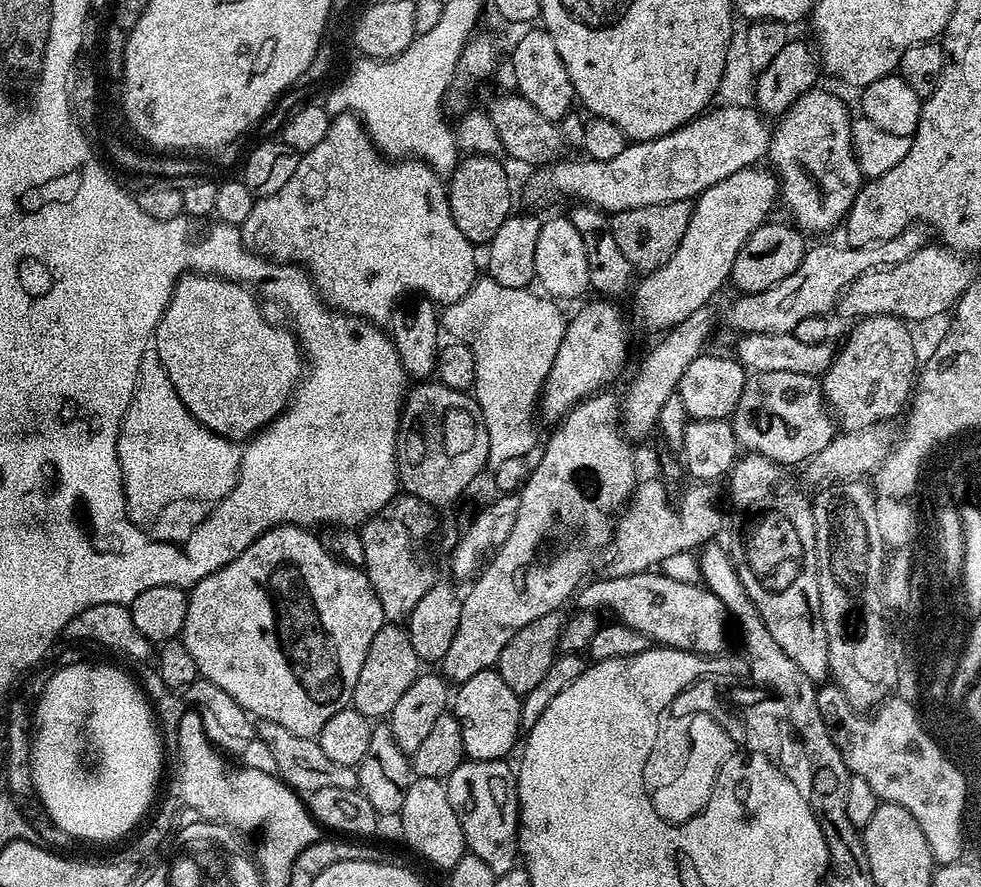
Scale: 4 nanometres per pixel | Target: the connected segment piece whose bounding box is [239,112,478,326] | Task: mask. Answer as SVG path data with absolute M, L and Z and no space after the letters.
M343 112L341 116L333 116L330 130L326 130L326 138L314 146L314 150L303 153L298 162L298 170L290 177L290 182L278 190L278 194L259 197L253 203L246 222L239 225L244 244L251 252L258 253L265 260L275 260L278 264L298 264L308 269L320 299L337 312L346 312L349 316L361 316L363 320L371 320L377 326L384 326L391 321L393 312L409 294L419 294L437 305L445 306L462 298L474 286L478 271L476 271L476 252L474 245L467 240L454 224L448 205L448 189L441 173L435 172L430 165L419 158L389 158L381 149L372 143L372 137L365 130L359 118L350 112Z

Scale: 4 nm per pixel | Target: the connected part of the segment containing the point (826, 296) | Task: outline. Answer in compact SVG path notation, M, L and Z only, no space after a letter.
M913 226L902 230L889 240L879 244L868 244L864 248L853 248L840 244L816 244L805 251L802 262L790 278L782 278L774 286L761 292L749 292L741 295L728 308L728 324L737 328L737 333L753 332L754 334L786 334L792 332L798 322L806 318L824 316L836 307L840 295L862 274L874 268L906 262L910 254L929 243L930 236L923 227Z

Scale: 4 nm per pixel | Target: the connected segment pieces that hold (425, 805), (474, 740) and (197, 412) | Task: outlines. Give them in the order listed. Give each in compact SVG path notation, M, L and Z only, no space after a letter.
M416 776L406 790L404 801L398 813L400 828L404 831L404 840L424 860L429 860L436 868L451 870L466 854L466 845L458 814L450 806L448 786L443 780Z
M487 668L470 678L459 681L450 708L462 726L462 746L469 760L503 760L512 747L517 747L522 736L520 722L520 701L506 682L502 682L500 673Z
M185 274L176 283L172 300L164 317L156 324L154 333L158 358L186 410L214 434L237 442L251 440L257 432L279 418L302 379L299 340L287 327L271 324L260 313L259 302L251 287L237 284L235 280L224 280L215 274Z

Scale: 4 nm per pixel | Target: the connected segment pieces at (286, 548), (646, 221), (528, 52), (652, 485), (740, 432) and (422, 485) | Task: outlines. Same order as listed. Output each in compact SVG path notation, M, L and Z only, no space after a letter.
M279 524L269 532L263 532L254 542L250 542L250 546L246 546L246 550L242 550L242 554L238 554L234 562L222 566L222 570L192 585L188 592L188 609L182 639L186 650L190 650L190 658L194 658L197 673L203 679L214 682L214 686L226 690L226 694L230 694L230 698L234 698L234 702L238 702L238 706L242 706L245 712L260 720L278 722L286 726L290 734L316 738L319 737L322 726L326 726L326 722L334 718L334 714L351 705L354 686L358 682L358 673L362 670L362 662L366 662L366 650L370 650L370 642L374 642L374 634L378 634L386 619L382 604L375 590L371 588L366 572L357 565L337 560L328 552L325 541L321 538L319 540L314 533L315 531L301 528L299 524Z
M679 200L617 212L611 217L614 242L618 242L618 247L622 249L622 254L626 254L633 269L644 274L658 270L672 257L674 250L678 250L686 234L686 226L690 226L693 207L692 200Z
M532 26L520 36L520 41L512 48L512 76L516 79L515 91L542 114L542 118L559 122L567 112L573 111L576 92L572 89L570 74L566 74L566 62L558 55L554 38L542 26Z
M644 479L637 485L628 504L630 510L630 540L618 548L616 558L612 558L606 570L614 570L614 577L651 571L663 565L673 554L692 552L711 543L721 526L722 518L716 506L715 488L708 482L690 484L680 496L678 509L670 500L667 488L658 480Z
M785 372L751 373L744 381L742 398L738 398L738 406L732 412L730 423L741 449L785 466L800 466L811 460L814 454L818 454L818 450L826 450L826 446L838 432L833 413L824 399L821 381L815 376Z
M435 378L413 383L407 389L400 414L400 428L396 432L396 478L399 487L407 495L417 497L434 508L454 503L479 478L480 471L489 467L489 450L486 422L475 395L450 390L450 386L441 384Z

